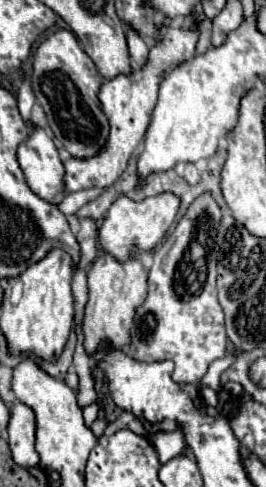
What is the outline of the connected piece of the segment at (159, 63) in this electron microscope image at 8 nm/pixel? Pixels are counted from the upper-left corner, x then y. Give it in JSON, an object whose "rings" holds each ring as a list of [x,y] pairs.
{"rings":[[[167,28],[165,34],[161,34],[159,42],[149,50],[149,58],[143,66],[133,64],[131,74],[119,74],[111,80],[105,80],[99,86],[97,98],[101,102],[101,108],[109,120],[109,136],[105,146],[91,158],[69,158],[65,162],[65,188],[67,192],[79,192],[89,188],[107,188],[111,186],[125,170],[131,154],[135,152],[137,144],[143,140],[145,130],[151,120],[153,106],[157,102],[157,90],[163,80],[163,74],[167,70],[177,68],[185,60],[195,56],[199,40],[197,28]]]}

